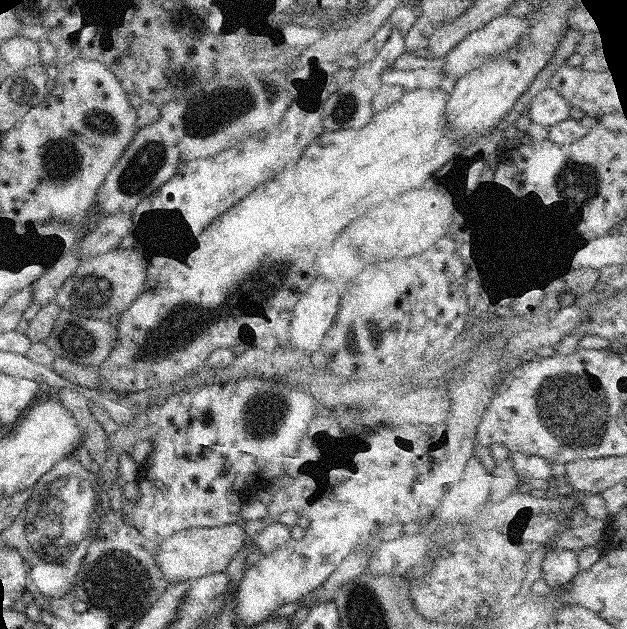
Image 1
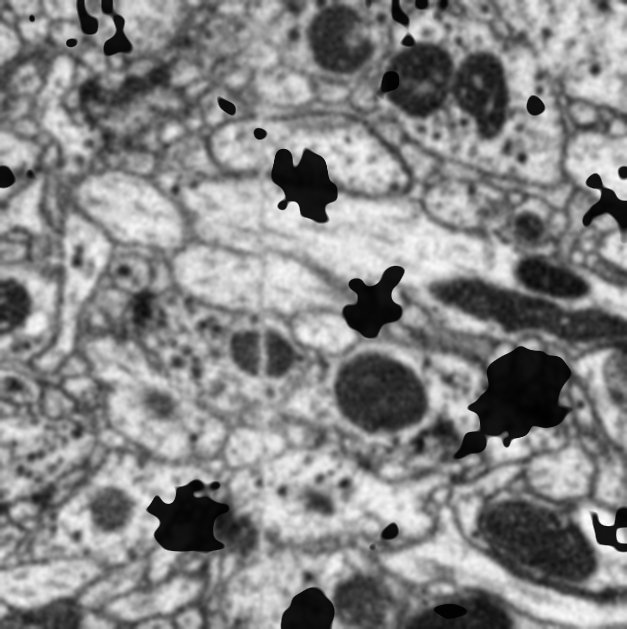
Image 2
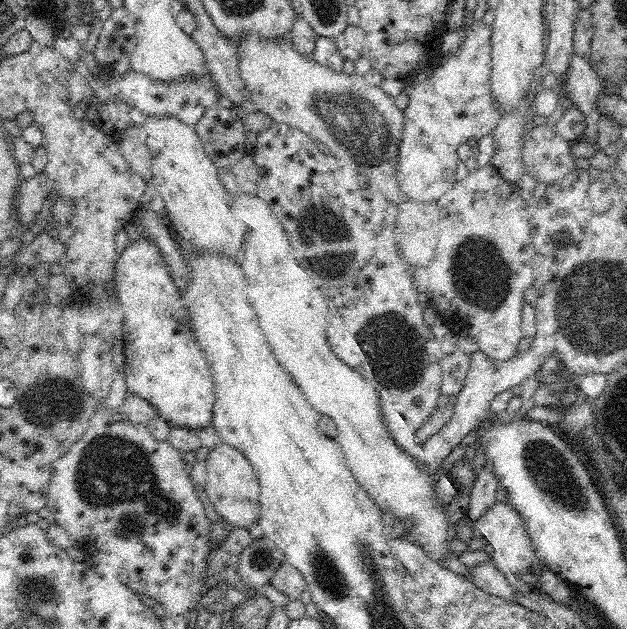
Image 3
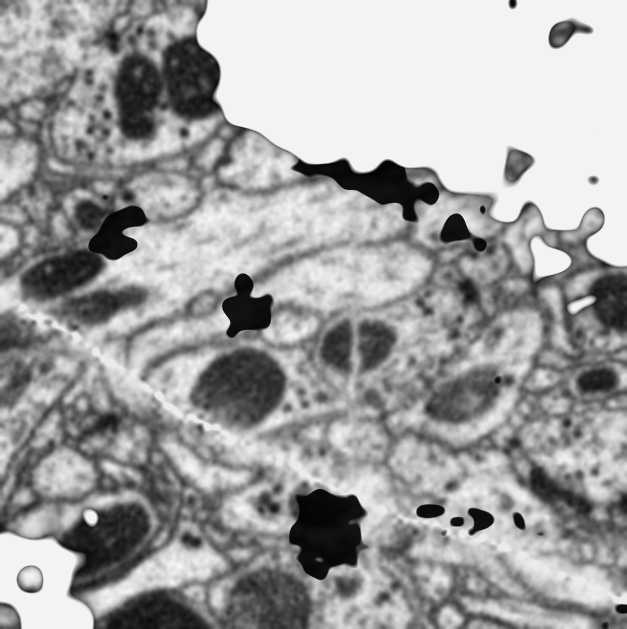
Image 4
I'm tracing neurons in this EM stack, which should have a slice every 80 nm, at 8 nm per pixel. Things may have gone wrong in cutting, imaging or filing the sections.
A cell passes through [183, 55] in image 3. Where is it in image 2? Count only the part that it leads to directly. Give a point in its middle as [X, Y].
[21, 212]

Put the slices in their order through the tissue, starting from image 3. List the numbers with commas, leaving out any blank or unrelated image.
3, 4, 2, 1

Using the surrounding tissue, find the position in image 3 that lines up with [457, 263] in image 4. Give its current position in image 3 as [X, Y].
[230, 161]

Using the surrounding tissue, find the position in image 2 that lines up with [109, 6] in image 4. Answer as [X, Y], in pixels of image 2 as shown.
[508, 10]

